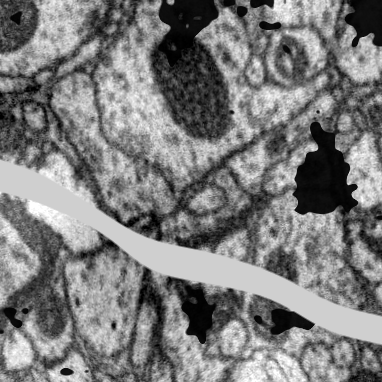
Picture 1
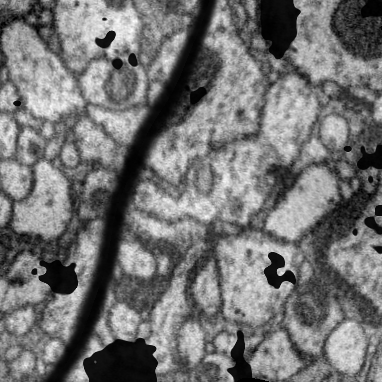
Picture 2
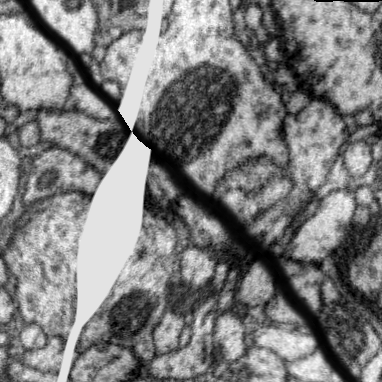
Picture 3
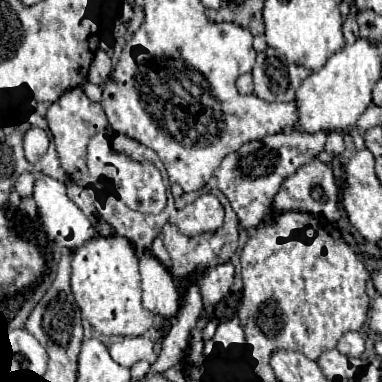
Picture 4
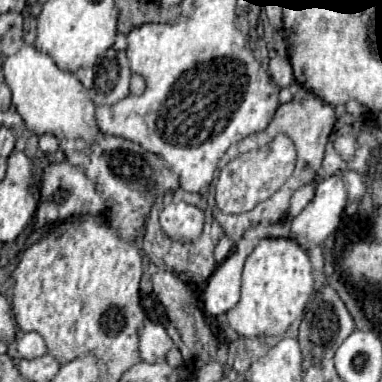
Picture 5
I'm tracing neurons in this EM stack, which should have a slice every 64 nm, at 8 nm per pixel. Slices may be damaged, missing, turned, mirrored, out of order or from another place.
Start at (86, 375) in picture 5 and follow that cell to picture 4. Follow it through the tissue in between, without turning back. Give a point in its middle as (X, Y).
(300, 375)

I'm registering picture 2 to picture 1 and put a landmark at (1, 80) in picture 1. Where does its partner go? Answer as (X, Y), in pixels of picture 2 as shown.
(370, 87)

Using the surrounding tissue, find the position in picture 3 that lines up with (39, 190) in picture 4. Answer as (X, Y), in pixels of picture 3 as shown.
(348, 205)

